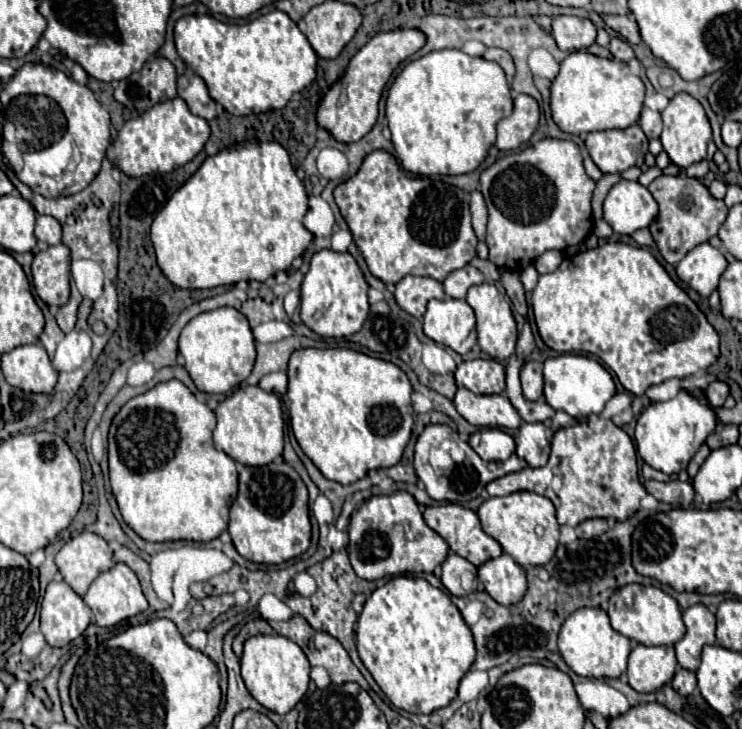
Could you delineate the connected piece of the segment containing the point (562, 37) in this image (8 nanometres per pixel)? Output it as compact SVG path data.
M554 16L552 18L552 36L560 50L566 50L566 52L586 50L596 40L596 26L588 18Z

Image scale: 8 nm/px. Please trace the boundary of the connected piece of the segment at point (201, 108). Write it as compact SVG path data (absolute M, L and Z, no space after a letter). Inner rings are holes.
M196 74L180 76L178 78L178 96L190 106L190 110L196 116L202 116L206 120L216 118L216 102L210 98L208 86L200 76L196 76Z

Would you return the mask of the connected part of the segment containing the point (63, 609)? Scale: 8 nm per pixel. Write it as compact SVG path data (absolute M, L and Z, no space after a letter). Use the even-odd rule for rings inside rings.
M66 582L48 584L40 606L40 630L50 646L68 646L84 634L90 622L92 610Z

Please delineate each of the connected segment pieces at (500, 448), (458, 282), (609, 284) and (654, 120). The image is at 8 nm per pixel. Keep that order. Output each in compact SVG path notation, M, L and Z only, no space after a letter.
M484 428L470 436L470 446L482 460L506 460L514 452L514 438L500 428Z
M464 266L464 268L448 274L448 278L442 284L444 284L444 290L450 298L466 298L468 288L482 284L482 282L484 282L484 274L478 268Z
M606 242L606 244L600 244L598 248L594 250L586 250L586 252L580 252L580 254L574 254L574 256L566 256L562 260L562 264L556 268L556 272L550 272L550 274L542 274L538 278L538 284L532 292L532 308L534 308L534 318L536 318L536 326L538 326L538 332L544 340L544 344L556 352L588 352L588 354L594 354L598 356L606 366L610 366L614 370L614 374L618 376L620 384L640 396L644 394L644 390L652 384L660 384L668 378L686 378L690 374L696 374L700 370L706 370L708 366L712 366L718 358L718 346L720 346L720 338L716 334L716 330L708 324L706 316L700 312L700 308L688 298L688 294L674 284L674 280L666 274L666 270L662 268L662 264L652 256L650 250L646 248L640 248L640 246L630 246L630 244L624 244L624 242Z
M644 108L638 124L640 124L640 128L644 130L644 134L646 134L648 138L660 138L660 132L662 132L660 112L652 112L650 108Z

